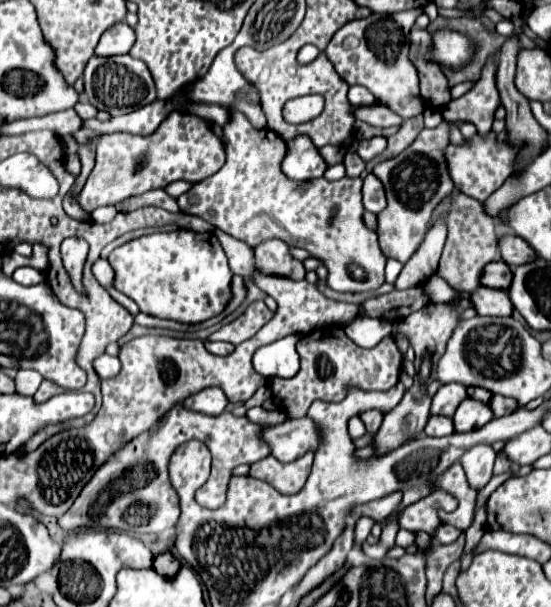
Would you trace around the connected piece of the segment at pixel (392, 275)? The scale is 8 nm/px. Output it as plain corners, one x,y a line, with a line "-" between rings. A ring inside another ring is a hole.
389,259
389,261
387,261
385,277
387,277
387,283
389,283
389,285
393,285
393,283
395,283
395,279
397,279
397,277
399,277
399,273
401,273
401,269
403,269
403,265
401,265
399,261
395,261
395,259

